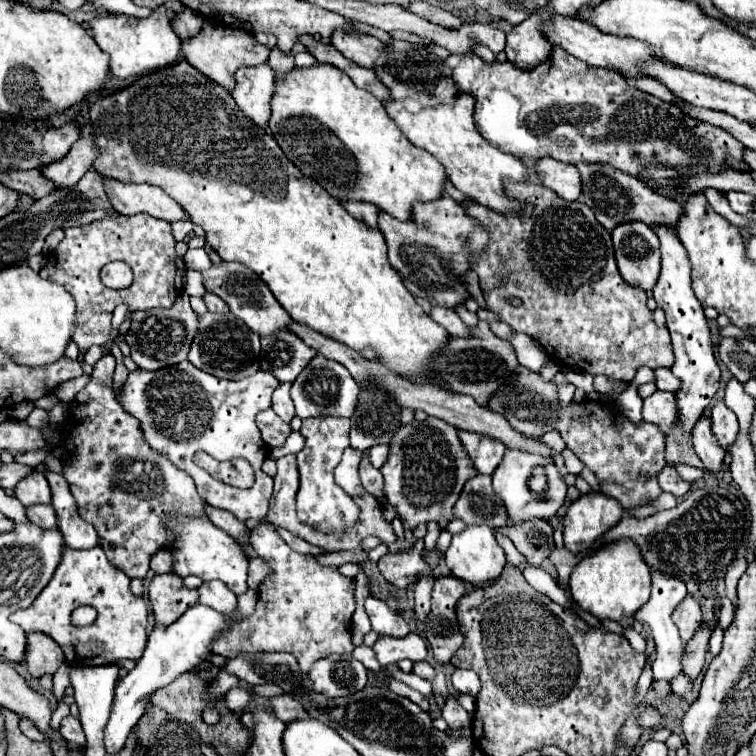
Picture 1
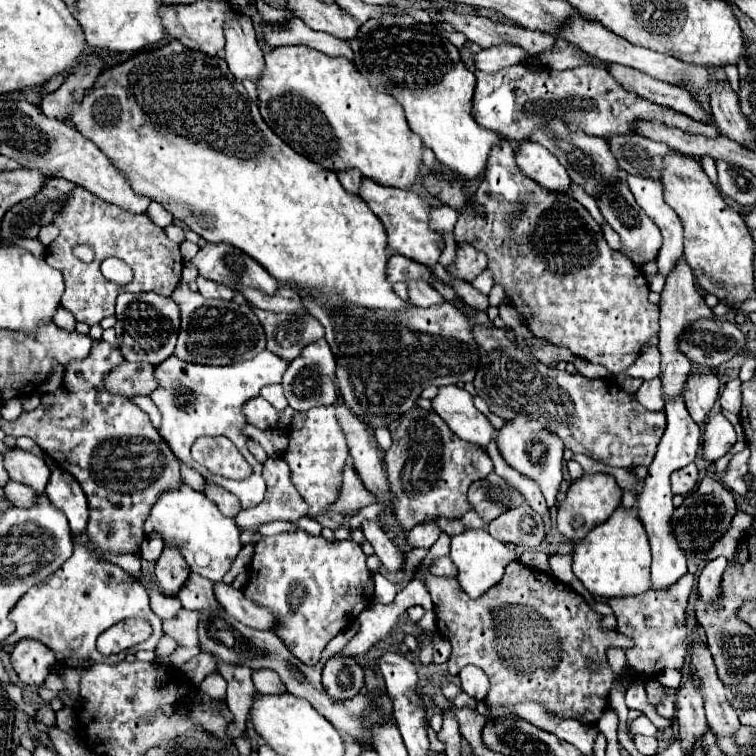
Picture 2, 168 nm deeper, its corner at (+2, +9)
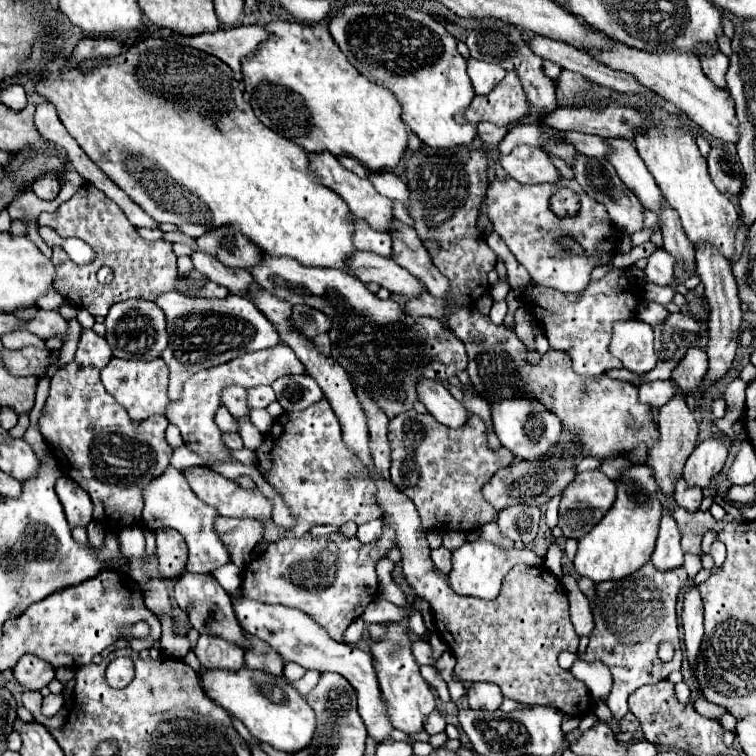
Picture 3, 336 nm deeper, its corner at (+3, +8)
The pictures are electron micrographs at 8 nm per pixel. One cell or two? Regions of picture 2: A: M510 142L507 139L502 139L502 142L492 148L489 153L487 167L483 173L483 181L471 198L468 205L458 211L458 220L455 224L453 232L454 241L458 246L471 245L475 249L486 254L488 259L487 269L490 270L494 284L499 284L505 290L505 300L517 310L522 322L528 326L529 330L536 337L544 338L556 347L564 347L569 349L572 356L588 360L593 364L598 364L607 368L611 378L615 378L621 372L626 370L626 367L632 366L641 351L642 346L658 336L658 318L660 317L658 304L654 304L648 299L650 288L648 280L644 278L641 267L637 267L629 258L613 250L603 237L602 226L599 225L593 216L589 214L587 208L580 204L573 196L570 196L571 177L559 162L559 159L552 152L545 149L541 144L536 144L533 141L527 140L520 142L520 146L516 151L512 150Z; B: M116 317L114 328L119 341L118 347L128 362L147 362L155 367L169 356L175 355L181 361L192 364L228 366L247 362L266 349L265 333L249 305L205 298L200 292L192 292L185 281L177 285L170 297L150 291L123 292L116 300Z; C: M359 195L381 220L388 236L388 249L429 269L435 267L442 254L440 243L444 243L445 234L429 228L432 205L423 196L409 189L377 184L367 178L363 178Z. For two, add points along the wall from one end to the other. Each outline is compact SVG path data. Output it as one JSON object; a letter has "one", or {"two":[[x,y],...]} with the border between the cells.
{"A":{"two":[[515,151],[516,165],[522,173],[528,175],[547,189],[569,193]]},"B":{"two":[[169,297],[177,303],[180,312],[180,323],[177,330],[174,354]]},"C":"one"}

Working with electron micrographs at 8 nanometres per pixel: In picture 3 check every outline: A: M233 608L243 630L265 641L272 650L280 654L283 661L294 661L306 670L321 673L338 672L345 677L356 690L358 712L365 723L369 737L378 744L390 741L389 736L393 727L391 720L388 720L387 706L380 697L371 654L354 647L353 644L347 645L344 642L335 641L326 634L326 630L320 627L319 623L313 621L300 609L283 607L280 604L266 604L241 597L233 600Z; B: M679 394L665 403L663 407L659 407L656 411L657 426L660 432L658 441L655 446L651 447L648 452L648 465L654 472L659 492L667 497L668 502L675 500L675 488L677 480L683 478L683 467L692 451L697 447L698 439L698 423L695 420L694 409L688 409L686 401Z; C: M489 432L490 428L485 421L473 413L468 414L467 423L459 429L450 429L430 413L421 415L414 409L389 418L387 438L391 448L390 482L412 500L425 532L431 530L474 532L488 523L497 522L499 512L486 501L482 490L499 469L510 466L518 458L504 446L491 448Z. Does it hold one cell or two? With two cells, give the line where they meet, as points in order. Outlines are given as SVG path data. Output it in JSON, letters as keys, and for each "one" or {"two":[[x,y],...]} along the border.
{"A":"one","B":"one","C":"one"}

